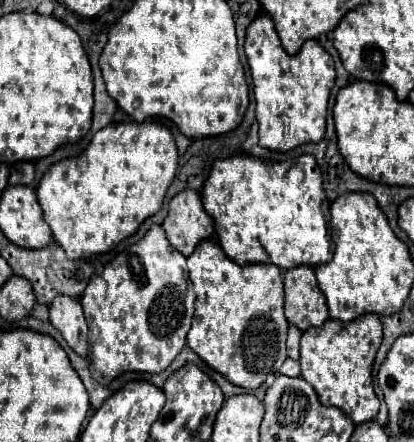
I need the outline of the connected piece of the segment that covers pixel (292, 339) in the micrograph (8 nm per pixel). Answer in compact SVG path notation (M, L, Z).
M290 324L288 326L288 338L286 338L286 348L288 348L288 356L292 358L292 360L298 360L300 358L300 352L298 352L298 342L300 342L300 330L294 326L294 324Z

